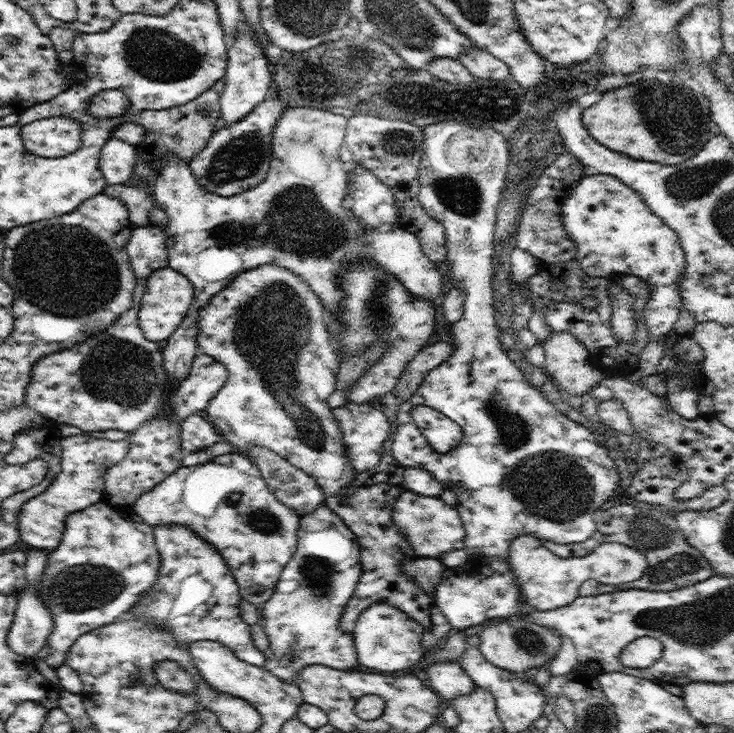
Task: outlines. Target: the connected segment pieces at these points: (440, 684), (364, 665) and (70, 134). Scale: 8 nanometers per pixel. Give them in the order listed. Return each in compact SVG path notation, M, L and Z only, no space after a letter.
M459 660L436 661L426 670L432 688L443 700L456 699L476 689L472 677L464 671Z
M386 602L372 604L368 610L360 614L353 632L359 668L393 673L413 667L425 653L420 646L422 631L424 628L408 614L404 614L400 608L394 608Z
M62 114L24 124L19 136L31 153L56 159L76 151L82 145L82 133L82 126L74 118Z

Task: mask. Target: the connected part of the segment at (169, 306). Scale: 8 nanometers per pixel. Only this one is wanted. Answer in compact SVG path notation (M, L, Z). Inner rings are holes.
M170 267L152 272L146 281L142 302L138 312L138 324L144 336L151 341L166 340L180 326L193 306L194 288L188 277Z

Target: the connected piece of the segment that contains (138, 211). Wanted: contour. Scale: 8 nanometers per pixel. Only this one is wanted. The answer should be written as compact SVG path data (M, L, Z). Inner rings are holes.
M116 184L116 186L106 185L103 188L111 200L118 200L128 208L129 221L132 226L146 226L149 224L150 208L156 205L152 196L148 195L146 190L138 188L138 186L126 186L124 184Z

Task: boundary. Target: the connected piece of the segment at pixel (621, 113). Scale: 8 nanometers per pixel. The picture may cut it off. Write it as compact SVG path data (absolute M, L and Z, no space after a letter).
M650 75L650 78L634 79L634 84L628 84L624 88L616 88L610 92L603 92L603 94L600 102L583 110L582 122L596 142L608 146L610 150L624 153L634 160L677 165L698 154L712 137L709 101L704 93L700 94L687 85L682 86L676 82L660 82L660 80L652 79Z

